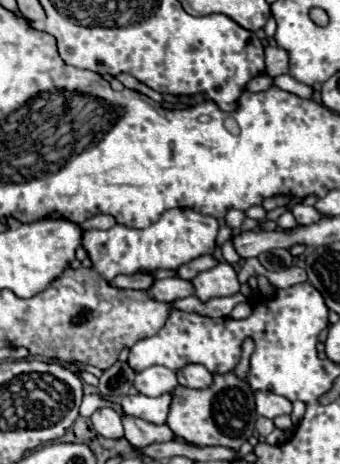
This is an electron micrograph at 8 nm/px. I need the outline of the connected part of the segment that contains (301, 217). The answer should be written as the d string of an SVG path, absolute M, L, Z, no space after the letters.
M294 205L292 213L294 213L294 217L296 217L296 221L300 225L310 225L310 223L316 223L318 219L324 217L314 207L310 207L310 205Z

